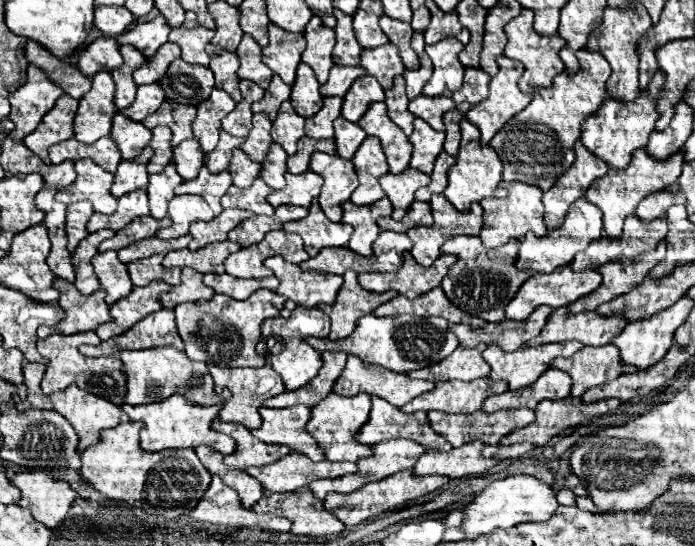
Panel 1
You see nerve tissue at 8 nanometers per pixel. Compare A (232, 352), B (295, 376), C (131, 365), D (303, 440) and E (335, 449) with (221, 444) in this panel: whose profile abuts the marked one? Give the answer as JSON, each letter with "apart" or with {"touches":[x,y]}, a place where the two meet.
{"A":"apart","B":"apart","C":{"touches":[172,395]},"D":"apart","E":"apart"}

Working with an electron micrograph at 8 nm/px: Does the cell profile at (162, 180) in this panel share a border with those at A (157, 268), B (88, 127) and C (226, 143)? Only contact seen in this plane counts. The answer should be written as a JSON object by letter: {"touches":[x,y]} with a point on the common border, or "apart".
{"A":"apart","B":"apart","C":"apart"}

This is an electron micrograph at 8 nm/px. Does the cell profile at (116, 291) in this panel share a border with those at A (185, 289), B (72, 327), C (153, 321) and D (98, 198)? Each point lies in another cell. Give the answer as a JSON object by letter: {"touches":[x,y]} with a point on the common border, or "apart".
{"A":"apart","B":{"touches":[105,295]},"C":"apart","D":"apart"}

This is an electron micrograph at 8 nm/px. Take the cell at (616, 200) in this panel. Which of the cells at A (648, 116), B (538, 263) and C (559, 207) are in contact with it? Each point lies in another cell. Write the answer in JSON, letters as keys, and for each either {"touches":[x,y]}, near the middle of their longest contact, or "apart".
{"A":{"touches":[628,162]},"B":{"touches":[597,210]},"C":{"touches":[595,182]}}

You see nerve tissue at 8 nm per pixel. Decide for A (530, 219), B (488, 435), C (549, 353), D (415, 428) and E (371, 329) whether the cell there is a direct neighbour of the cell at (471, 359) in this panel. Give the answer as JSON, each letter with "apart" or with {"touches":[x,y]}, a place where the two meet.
{"A":"apart","B":"apart","C":{"touches":[485,361]},"D":"apart","E":{"touches":[434,363]}}

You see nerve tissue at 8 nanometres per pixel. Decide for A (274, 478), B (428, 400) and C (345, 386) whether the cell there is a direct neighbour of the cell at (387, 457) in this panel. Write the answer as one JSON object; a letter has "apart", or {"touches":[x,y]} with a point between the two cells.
{"A":{"touches":[335,478]},"B":"apart","C":"apart"}

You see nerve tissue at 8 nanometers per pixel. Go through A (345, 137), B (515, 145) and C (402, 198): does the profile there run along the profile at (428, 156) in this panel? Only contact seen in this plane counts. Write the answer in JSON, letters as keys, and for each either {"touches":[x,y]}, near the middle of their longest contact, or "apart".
{"A":"apart","B":"apart","C":{"touches":[419,171]}}

